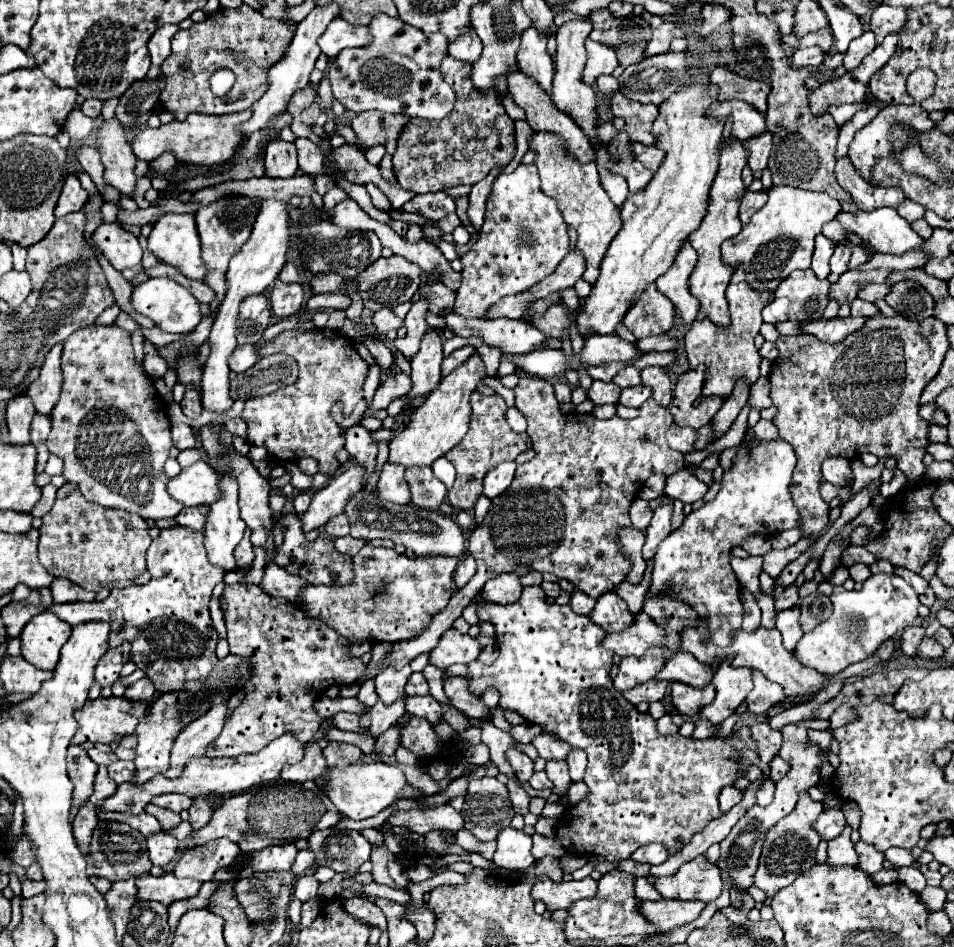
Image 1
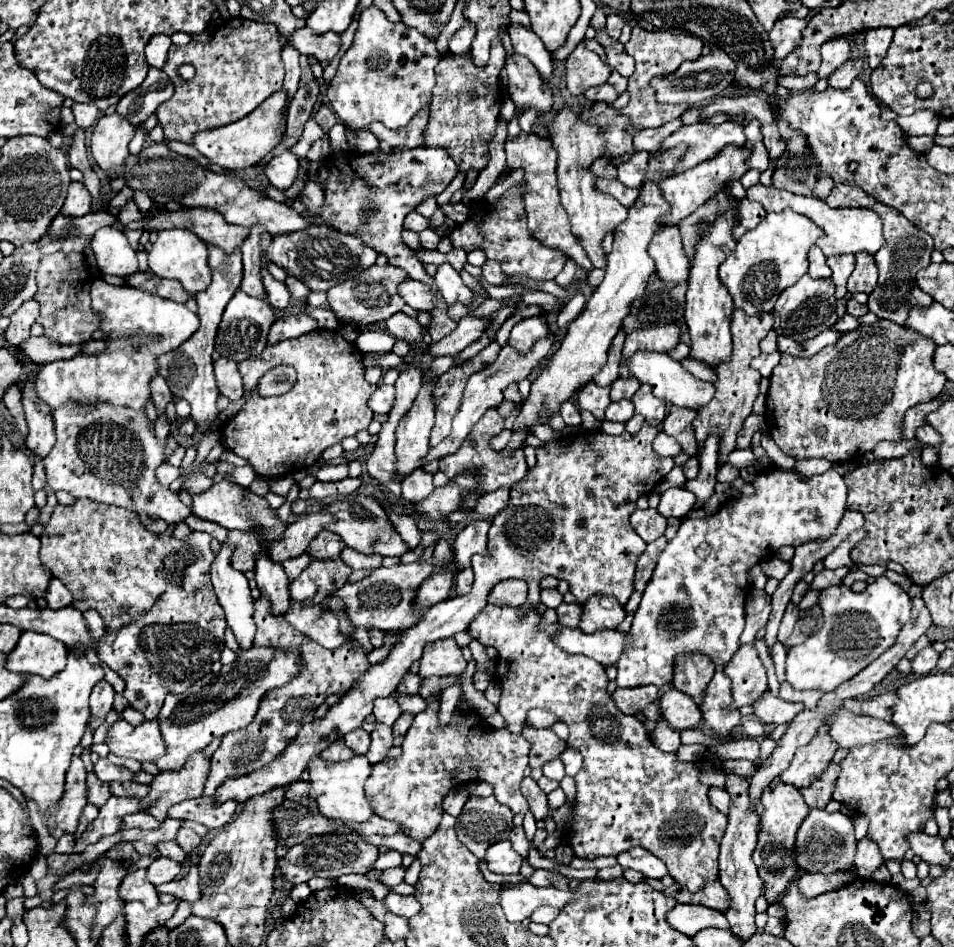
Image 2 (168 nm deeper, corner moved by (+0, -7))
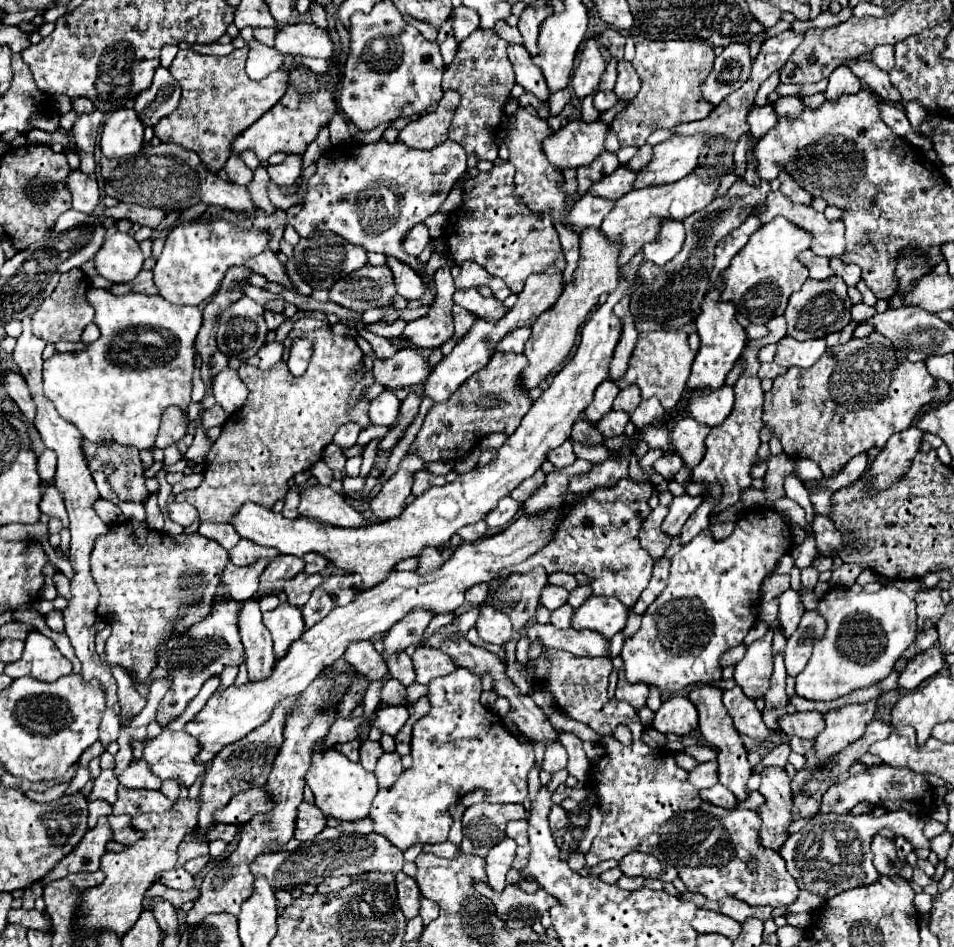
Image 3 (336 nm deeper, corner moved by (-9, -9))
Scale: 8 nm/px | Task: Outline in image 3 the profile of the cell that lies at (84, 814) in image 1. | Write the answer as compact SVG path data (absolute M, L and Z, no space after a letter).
M90 801L90 817L88 817L88 827L96 825L96 819L100 815L110 815L112 807L106 801Z

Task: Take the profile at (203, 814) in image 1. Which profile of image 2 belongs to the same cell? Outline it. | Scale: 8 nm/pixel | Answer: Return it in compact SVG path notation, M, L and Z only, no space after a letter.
M181 829L175 841L177 841L177 843L179 843L187 853L191 853L195 847L201 845L201 839L199 839L191 829Z

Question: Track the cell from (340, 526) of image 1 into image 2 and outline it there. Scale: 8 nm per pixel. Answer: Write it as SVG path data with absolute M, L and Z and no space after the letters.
M321 531L321 535L317 539L313 539L313 543L307 547L309 557L313 559L337 559L343 551L343 543L335 533L329 531Z

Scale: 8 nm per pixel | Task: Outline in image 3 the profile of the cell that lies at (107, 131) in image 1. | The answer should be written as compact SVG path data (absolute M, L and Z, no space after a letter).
M120 109L110 113L100 135L102 155L108 159L134 155L142 149L144 125L132 109Z

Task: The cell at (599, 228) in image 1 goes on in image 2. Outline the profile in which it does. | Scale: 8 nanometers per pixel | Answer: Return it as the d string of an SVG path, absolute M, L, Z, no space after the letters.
M521 131L517 137L507 137L505 151L507 151L507 169L525 171L525 185L529 187L529 191L525 193L525 211L527 211L527 219L529 219L529 231L533 235L537 235L537 239L541 239L549 247L563 251L585 271L593 271L593 265L591 265L587 253L583 251L583 247L579 245L579 241L573 237L573 233L569 229L569 215L565 213L565 209L559 201L557 175L555 175L557 151L553 149L551 139L541 139L539 135Z

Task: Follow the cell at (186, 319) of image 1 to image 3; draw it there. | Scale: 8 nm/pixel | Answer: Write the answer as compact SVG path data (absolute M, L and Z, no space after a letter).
M90 287L86 293L86 299L90 301L90 305L94 307L96 315L94 315L94 323L100 329L100 339L90 343L86 351L80 353L54 353L50 359L44 361L44 395L54 403L54 407L58 409L58 413L74 423L80 433L90 439L90 441L106 441L112 439L120 445L134 445L138 449L152 449L156 435L158 435L158 425L160 425L160 415L166 407L176 405L180 409L188 409L190 405L190 393L192 393L192 373L194 373L194 341L196 335L202 327L202 313L198 307L186 307L186 305L174 305L170 301L166 301L160 295L142 295L142 293L128 293L128 295L112 295L108 289L96 289Z

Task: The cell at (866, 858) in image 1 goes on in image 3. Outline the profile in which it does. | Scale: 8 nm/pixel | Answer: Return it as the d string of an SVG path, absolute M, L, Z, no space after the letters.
M876 835L872 839L872 853L874 853L874 867L880 875L898 875L902 865L896 855L896 847L892 839Z

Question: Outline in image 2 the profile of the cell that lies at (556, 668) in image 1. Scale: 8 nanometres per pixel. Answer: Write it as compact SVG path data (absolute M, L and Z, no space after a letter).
M487 605L487 607L471 621L471 625L469 625L469 635L471 635L473 639L477 639L481 645L495 647L497 653L499 653L499 661L497 661L497 665L499 665L499 675L497 675L497 677L499 677L499 681L501 681L501 685L503 685L503 695L501 695L501 701L499 701L499 713L501 713L503 719L507 721L507 729L509 729L511 733L521 733L523 723L525 723L525 715L527 715L527 711L533 709L533 707L551 711L551 713L555 713L563 723L569 725L571 735L569 735L567 745L569 745L569 747L575 747L575 749L583 755L583 769L575 775L575 785L577 785L577 797L575 797L575 805L573 805L573 809L575 809L575 819L573 819L573 825L569 827L569 843L571 843L571 847L575 849L577 857L581 857L581 855L599 855L599 857L609 857L609 855L613 855L613 857L617 857L621 851L627 851L629 847L639 845L639 847L647 849L649 853L653 853L655 857L659 857L659 859L667 865L669 875L671 875L677 883L685 885L691 893L701 891L701 887L705 887L705 883L707 883L709 879L715 879L715 881L717 881L717 847L719 847L721 839L723 839L723 833L725 833L725 827L727 827L727 817L721 815L721 811L717 811L715 807L711 807L709 797L707 797L709 787L699 781L699 767L697 767L695 763L679 763L679 759L677 759L675 753L663 753L661 749L657 749L657 747L653 745L653 741L649 739L649 735L647 735L647 731L645 731L645 727L643 727L643 723L637 721L637 719L631 717L631 715L621 713L621 711L615 707L613 697L607 693L607 683L609 683L609 679L607 679L607 675L605 675L605 667L603 667L601 663L597 663L597 661L593 661L593 659L589 659L589 657L585 657L585 655L569 655L569 653L565 653L563 649L559 649L559 647L553 643L551 635L557 633L557 629L561 629L561 625L559 625L559 623L553 623L553 625L549 625L545 631L539 631L539 621L541 621L541 617L537 615L535 609L531 609L529 615L527 615L525 619L521 619L519 609Z

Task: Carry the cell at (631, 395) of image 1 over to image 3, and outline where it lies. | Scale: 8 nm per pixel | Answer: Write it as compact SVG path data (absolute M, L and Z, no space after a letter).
M610 411L610 413L606 413L606 417L602 417L600 423L596 423L596 427L600 429L600 433L604 437L612 437L612 435L622 435L628 421L630 421L630 413Z

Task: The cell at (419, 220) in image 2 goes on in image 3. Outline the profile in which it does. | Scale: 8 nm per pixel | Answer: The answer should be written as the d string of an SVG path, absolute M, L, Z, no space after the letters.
M418 223L418 225L416 225L416 227L406 235L404 249L406 249L406 253L410 253L410 255L420 255L428 241L430 241L428 227L426 227L424 223Z

